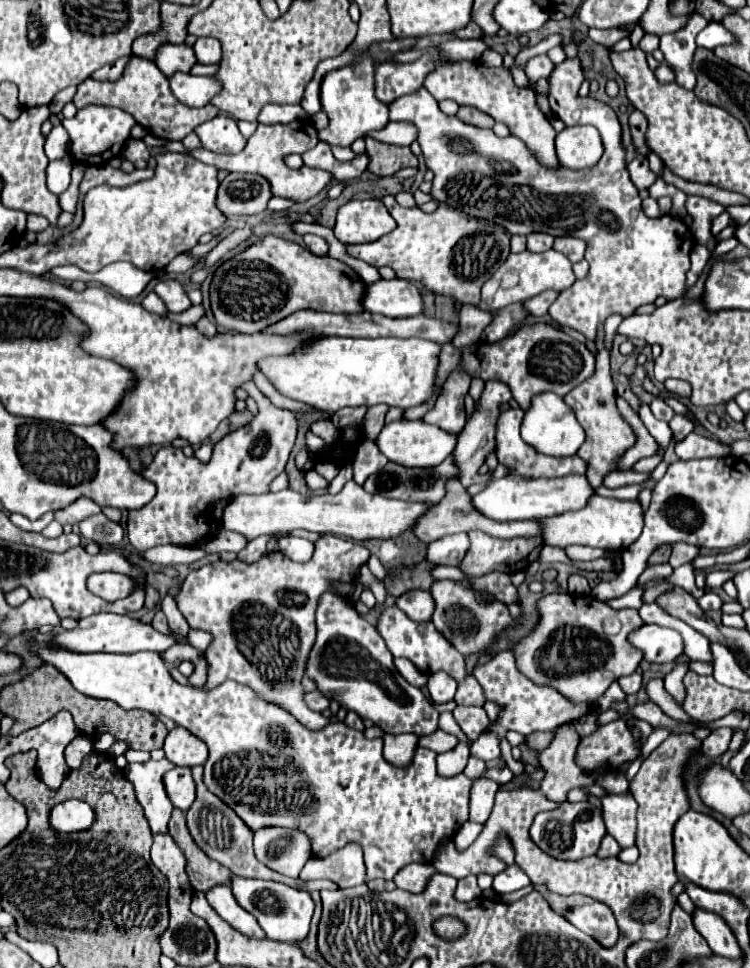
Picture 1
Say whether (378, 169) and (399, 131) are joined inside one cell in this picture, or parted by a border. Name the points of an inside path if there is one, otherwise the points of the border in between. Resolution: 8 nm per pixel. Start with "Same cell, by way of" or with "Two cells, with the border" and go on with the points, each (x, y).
Two cells, with the border (368, 135), (371, 138), (374, 138), (375, 140), (384, 143), (411, 147)

